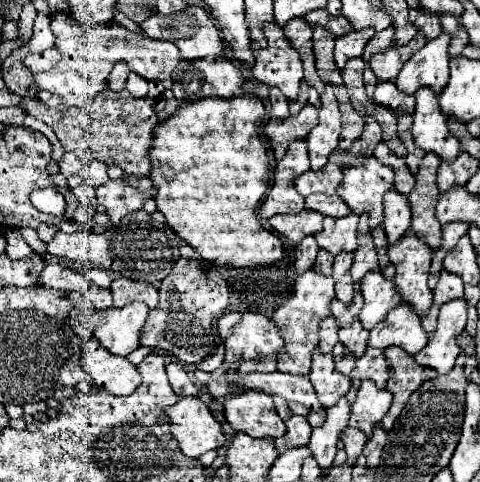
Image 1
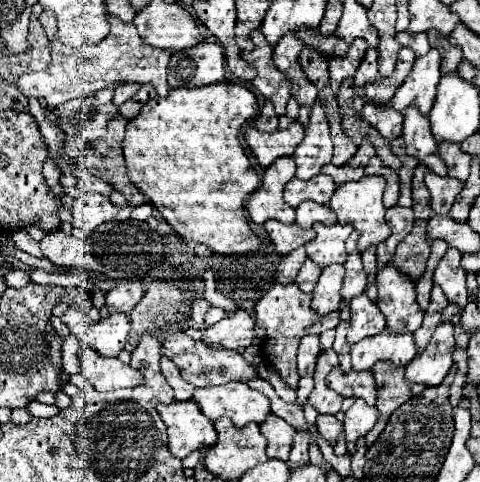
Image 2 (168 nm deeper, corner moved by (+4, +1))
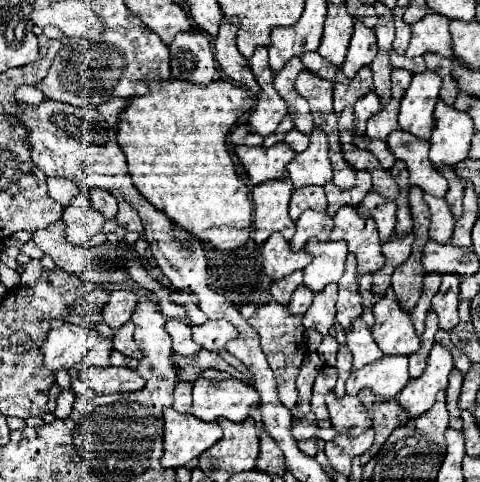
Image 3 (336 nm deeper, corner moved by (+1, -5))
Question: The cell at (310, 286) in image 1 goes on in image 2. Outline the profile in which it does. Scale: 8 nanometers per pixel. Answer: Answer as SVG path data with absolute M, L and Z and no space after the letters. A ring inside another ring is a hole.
M274 284L264 296L256 302L256 324L260 324L266 330L266 340L262 342L260 350L262 356L276 368L276 372L282 376L282 380L290 388L298 388L298 370L296 370L296 350L298 344L306 332L308 324L314 324L322 316L316 316L310 310L310 294L298 292L298 286L294 284Z

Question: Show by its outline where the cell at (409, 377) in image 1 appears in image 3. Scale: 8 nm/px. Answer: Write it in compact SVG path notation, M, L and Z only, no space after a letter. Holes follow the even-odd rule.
M369 389L362 390L358 394L358 398L366 409L369 409L369 414L373 418L373 426L377 430L377 436L375 436L375 442L373 442L371 450L361 456L361 464L365 464L367 460L371 460L379 452L379 448L383 446L385 438L393 432L393 428L405 424L409 420L409 416L401 408L397 398L381 402L381 400L376 400L374 394Z

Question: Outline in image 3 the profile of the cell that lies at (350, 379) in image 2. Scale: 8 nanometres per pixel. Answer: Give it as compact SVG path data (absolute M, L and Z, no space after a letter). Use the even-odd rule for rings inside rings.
M329 392L327 396L327 408L331 414L331 422L339 432L347 432L353 430L353 434L363 432L365 428L371 426L371 416L369 412L365 412L365 406L361 404L361 400L357 400L357 396L335 396L335 392Z

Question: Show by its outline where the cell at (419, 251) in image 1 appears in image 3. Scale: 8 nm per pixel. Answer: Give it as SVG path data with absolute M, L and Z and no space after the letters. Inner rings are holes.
M389 290L385 296L373 306L375 324L373 324L373 338L383 350L383 354L413 354L417 352L421 340L415 334L413 322L409 318L409 312L405 312L397 296Z

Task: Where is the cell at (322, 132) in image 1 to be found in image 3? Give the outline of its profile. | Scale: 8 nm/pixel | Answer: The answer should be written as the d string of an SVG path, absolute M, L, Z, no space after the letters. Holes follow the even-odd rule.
M313 128L311 142L305 152L299 152L287 164L289 178L295 188L309 184L325 186L333 178L333 166L329 160L329 140L321 128Z

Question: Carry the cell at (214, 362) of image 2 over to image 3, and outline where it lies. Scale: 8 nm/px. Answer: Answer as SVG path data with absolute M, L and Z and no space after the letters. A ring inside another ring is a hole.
M169 320L165 324L165 330L169 332L169 336L173 338L173 352L179 356L187 356L193 358L197 352L201 352L203 348L199 344L195 344L191 340L191 330L187 328L187 324L183 320Z

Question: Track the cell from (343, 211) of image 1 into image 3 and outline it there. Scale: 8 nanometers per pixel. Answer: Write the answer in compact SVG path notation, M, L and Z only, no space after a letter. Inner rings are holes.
M303 212L301 218L297 220L297 230L295 236L291 238L291 248L293 250L303 250L309 238L317 240L329 240L329 234L333 230L333 218L325 212Z

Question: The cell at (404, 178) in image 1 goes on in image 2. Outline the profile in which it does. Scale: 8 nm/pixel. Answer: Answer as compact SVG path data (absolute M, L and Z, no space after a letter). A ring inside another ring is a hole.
M398 180L386 182L386 188L384 188L384 206L386 208L396 206L396 202L398 202L398 190L400 190L400 182Z

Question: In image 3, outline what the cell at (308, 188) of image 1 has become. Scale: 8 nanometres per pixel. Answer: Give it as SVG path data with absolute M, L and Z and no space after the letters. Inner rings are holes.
M305 186L301 190L293 190L291 204L289 204L289 216L293 220L297 220L301 216L301 212L305 212L309 208L311 210L319 210L319 212L327 210L327 198L325 198L323 188Z

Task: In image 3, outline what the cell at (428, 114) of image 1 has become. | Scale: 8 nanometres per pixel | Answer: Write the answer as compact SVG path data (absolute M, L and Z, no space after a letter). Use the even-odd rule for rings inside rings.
M397 130L387 136L389 150L397 160L403 160L409 170L409 180L413 186L419 186L423 192L429 192L437 198L447 194L447 180L439 174L433 164L429 164L429 142L417 140L411 132Z

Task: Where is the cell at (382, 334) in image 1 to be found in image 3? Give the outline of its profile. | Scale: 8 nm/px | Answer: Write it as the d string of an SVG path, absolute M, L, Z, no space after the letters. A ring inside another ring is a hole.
M383 356L381 360L353 370L347 380L347 394L359 394L361 388L371 388L379 400L397 396L409 382L407 356Z

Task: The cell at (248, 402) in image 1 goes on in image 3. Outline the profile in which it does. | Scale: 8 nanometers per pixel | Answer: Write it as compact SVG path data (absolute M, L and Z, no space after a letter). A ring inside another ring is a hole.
M197 378L193 384L193 406L191 414L205 422L217 418L229 418L241 422L249 418L249 412L261 404L261 398L253 386L229 378L213 384L207 378Z

